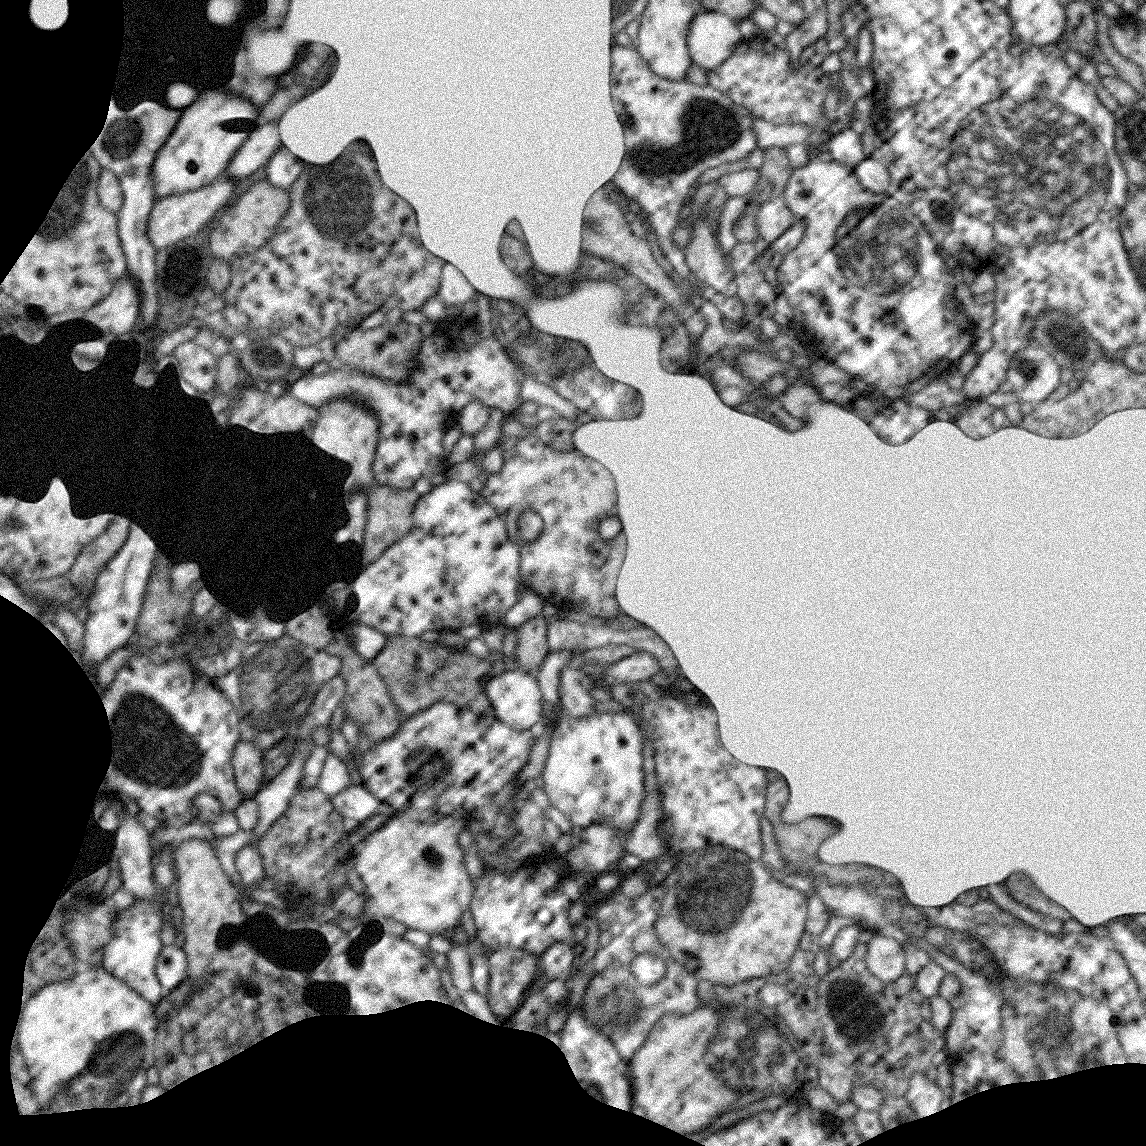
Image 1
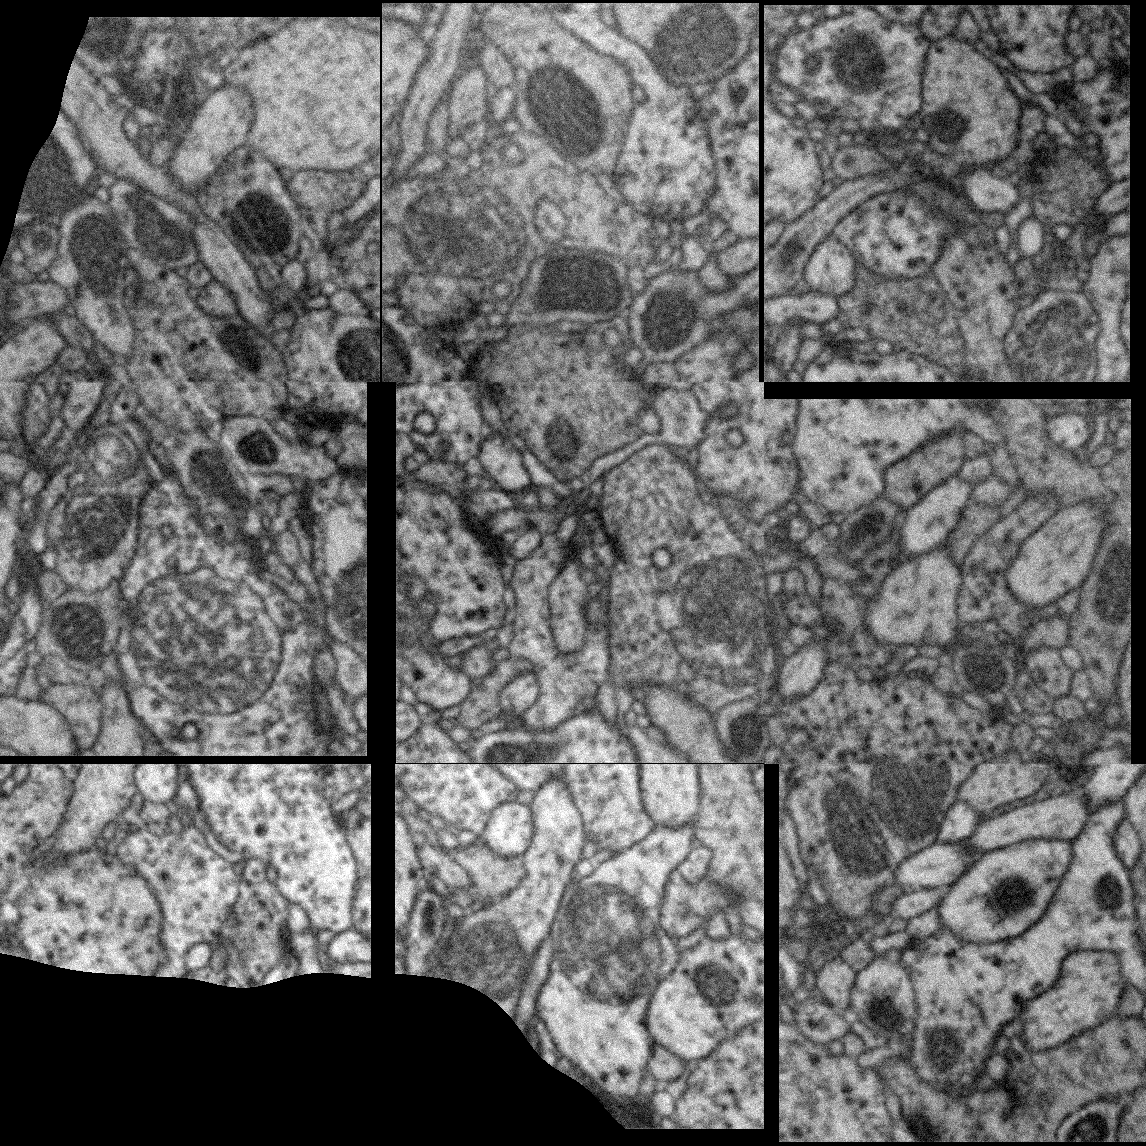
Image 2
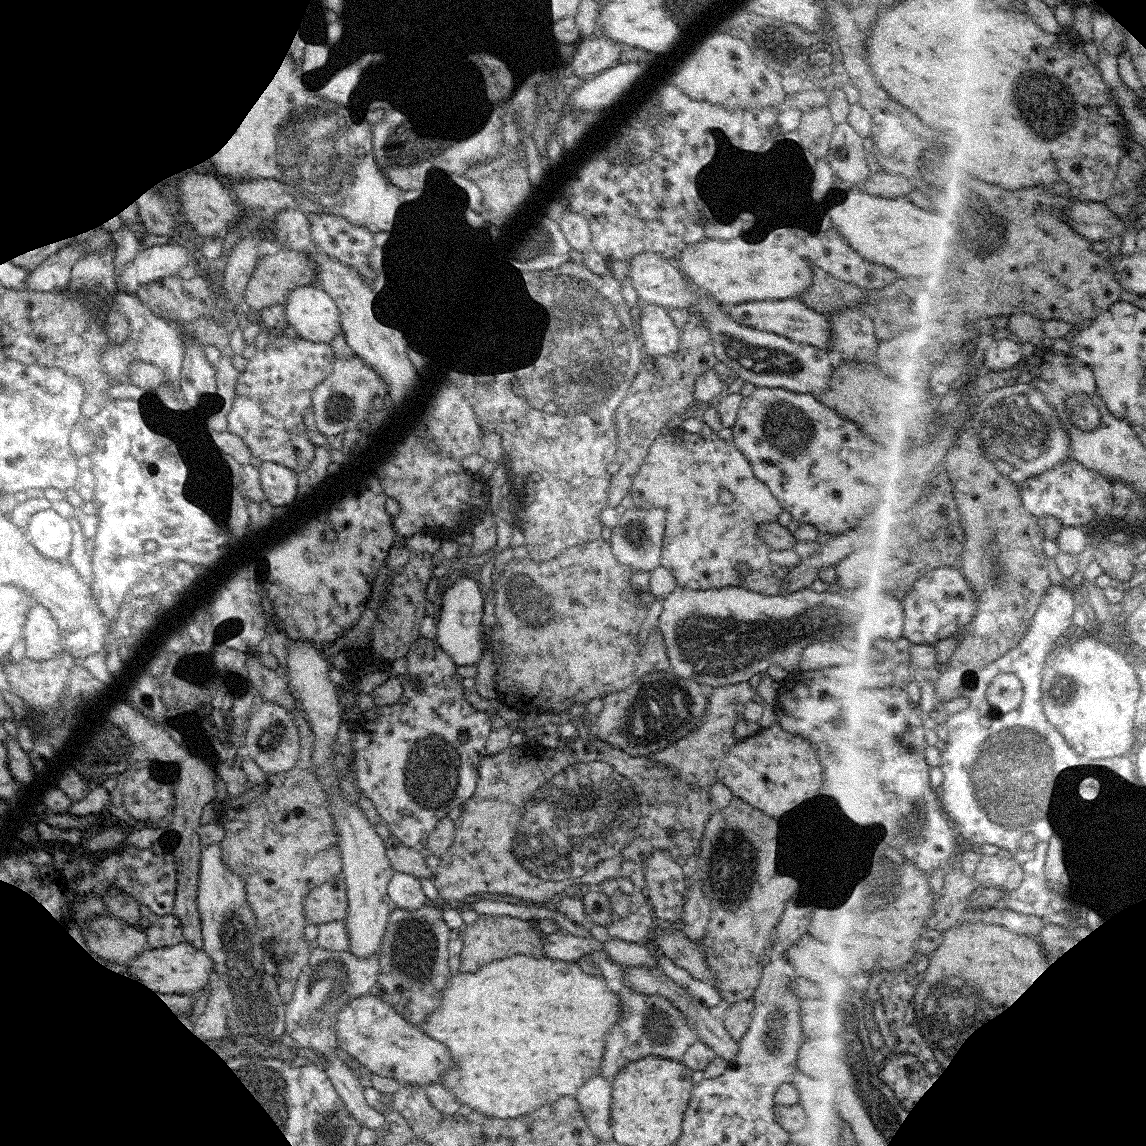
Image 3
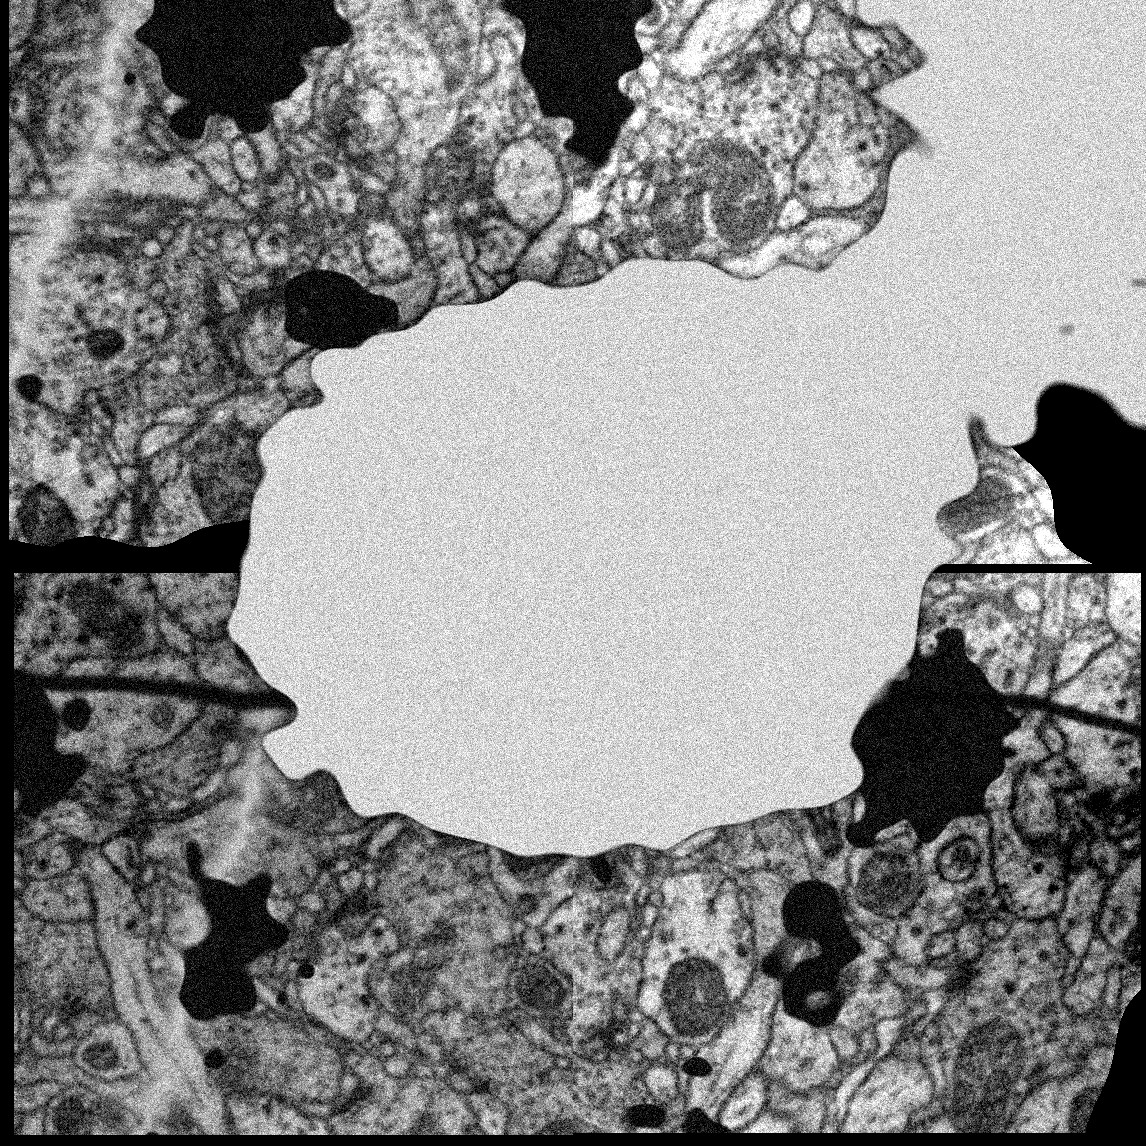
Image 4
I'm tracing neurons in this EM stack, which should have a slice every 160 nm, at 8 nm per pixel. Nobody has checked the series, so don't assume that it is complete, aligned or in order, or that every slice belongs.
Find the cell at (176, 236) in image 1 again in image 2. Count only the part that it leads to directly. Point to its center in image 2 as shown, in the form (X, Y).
(1062, 817)

